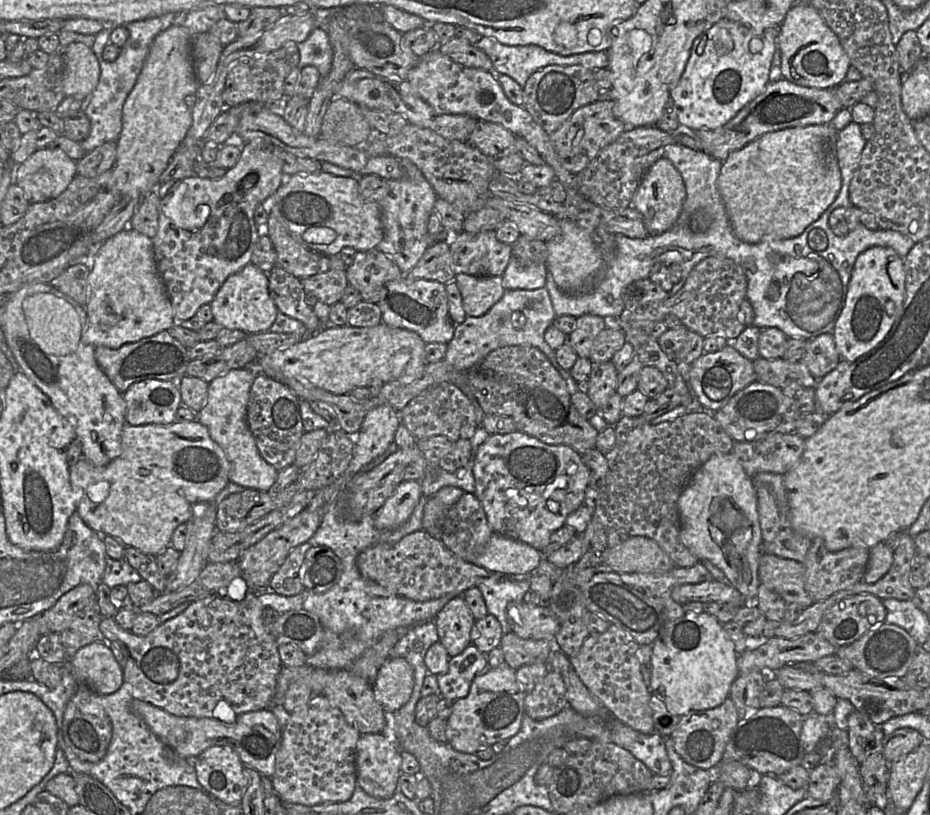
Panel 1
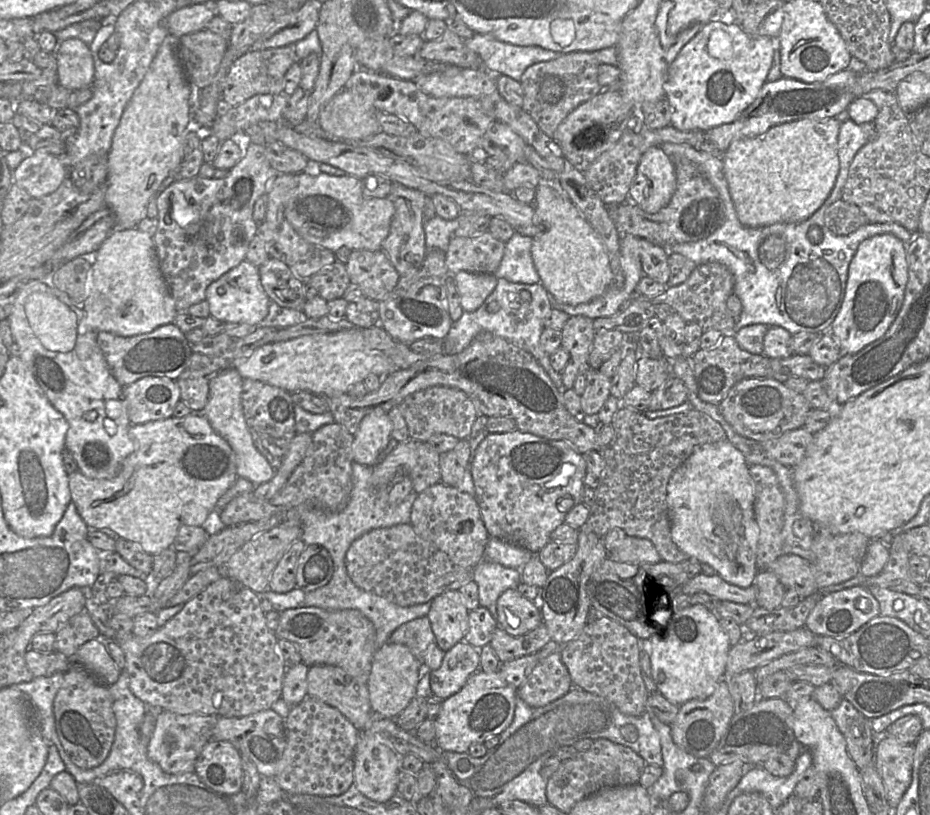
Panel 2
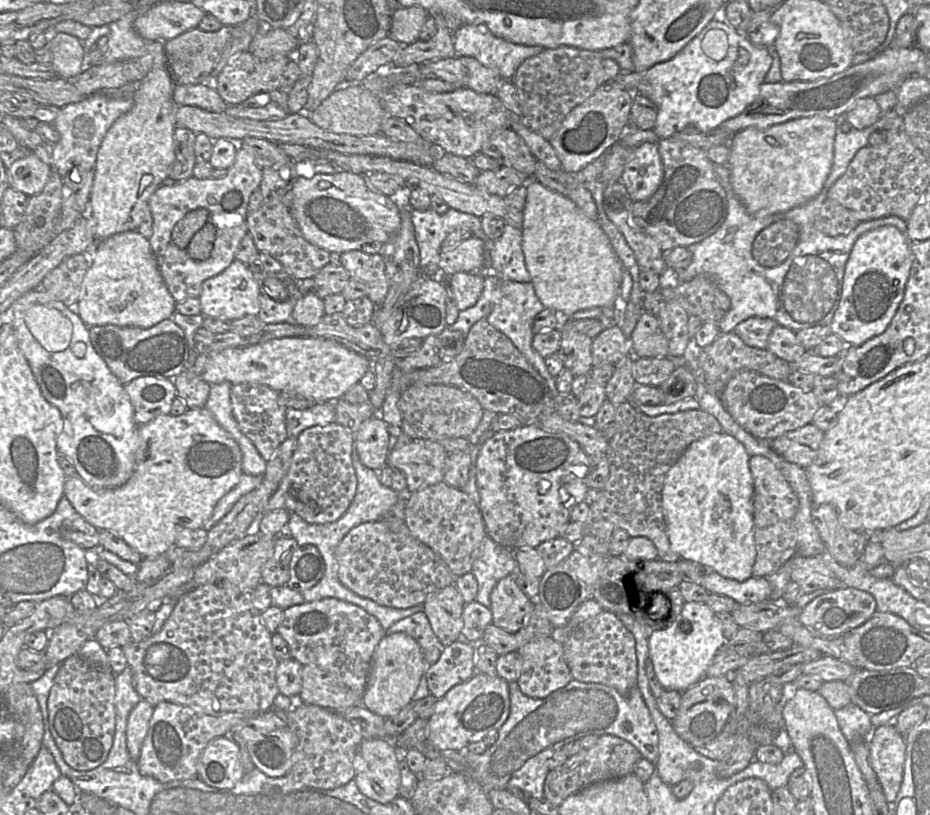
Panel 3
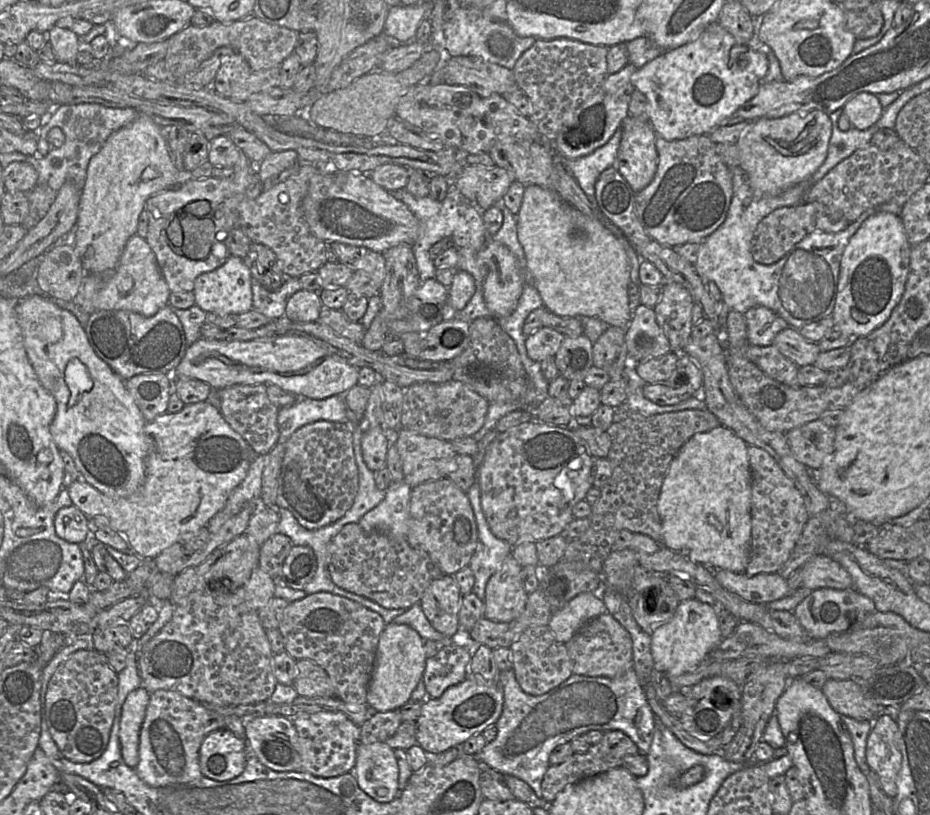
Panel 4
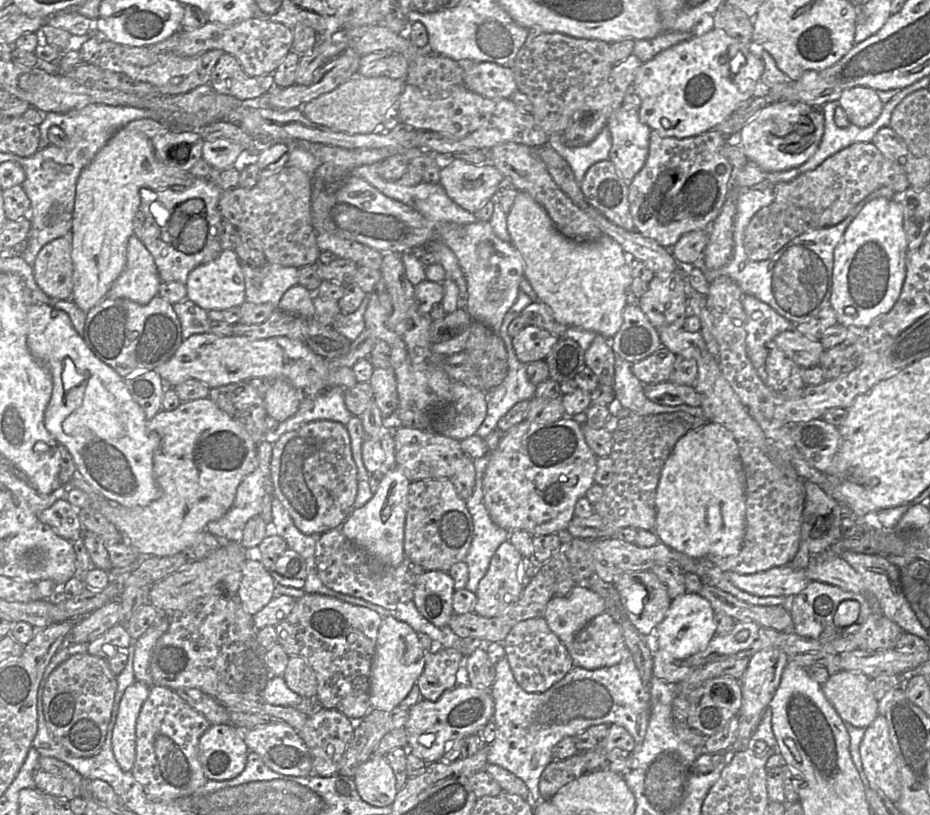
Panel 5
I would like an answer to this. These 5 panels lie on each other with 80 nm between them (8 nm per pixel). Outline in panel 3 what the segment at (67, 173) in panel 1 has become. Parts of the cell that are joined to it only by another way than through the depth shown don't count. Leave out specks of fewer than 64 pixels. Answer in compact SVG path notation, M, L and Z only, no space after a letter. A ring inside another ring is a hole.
M34 152L16 160L7 169L9 187L23 192L28 197L39 194L51 174L51 166L43 162Z

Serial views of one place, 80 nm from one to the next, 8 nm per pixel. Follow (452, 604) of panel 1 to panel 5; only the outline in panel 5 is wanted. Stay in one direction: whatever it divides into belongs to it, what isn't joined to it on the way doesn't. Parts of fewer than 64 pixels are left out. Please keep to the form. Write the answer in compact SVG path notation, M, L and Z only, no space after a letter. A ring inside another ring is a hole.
M428 570L416 582L413 601L429 622L444 628L454 614L454 592L454 581L448 572Z

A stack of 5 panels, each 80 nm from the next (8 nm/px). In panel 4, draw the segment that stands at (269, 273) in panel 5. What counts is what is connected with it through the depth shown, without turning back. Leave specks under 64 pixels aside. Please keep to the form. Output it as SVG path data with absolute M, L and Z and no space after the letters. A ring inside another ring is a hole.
M285 275L285 281L277 291L268 291L254 278L251 287L253 309L270 320L284 317L287 301L302 289L299 278L289 275Z

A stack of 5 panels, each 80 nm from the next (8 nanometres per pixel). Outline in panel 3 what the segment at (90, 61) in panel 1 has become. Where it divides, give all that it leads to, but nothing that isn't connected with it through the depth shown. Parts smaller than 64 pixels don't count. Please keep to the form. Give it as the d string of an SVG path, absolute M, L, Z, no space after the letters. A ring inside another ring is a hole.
M58 32L49 41L53 54L53 68L59 75L72 80L82 73L84 59L83 41L75 36Z

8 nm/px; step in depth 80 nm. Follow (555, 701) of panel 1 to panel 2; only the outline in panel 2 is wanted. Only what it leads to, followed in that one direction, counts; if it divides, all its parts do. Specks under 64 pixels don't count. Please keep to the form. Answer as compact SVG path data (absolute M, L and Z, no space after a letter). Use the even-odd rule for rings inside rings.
M559 648L539 660L517 692L529 706L542 707L565 695L573 686Z

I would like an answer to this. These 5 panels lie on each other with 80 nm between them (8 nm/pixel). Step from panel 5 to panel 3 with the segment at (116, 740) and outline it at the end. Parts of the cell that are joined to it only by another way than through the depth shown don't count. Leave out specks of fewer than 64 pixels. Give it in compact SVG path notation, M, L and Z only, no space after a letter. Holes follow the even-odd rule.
M142 698L132 709L127 721L127 748L130 756L138 760L142 743L147 735L154 705Z

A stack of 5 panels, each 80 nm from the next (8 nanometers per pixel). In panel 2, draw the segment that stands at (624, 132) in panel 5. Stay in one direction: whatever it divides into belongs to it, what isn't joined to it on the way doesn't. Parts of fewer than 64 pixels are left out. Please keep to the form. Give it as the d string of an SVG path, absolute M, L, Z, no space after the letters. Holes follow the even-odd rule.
M659 146L647 149L640 158L628 193L628 201L654 214L665 207L676 189L674 161Z

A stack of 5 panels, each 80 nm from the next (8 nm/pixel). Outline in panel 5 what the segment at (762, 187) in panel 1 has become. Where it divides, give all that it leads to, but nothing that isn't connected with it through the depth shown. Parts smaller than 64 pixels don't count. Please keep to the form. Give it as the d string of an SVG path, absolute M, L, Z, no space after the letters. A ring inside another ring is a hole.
M777 102L766 105L740 131L740 147L748 158L767 172L780 172L804 164L817 150L824 132L822 106Z

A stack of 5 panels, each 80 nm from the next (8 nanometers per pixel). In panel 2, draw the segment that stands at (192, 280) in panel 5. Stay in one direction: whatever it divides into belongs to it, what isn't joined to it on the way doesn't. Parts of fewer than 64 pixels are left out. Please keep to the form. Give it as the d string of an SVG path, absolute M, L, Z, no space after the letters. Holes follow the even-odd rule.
M247 260L223 274L206 289L205 300L209 305L210 316L223 323L246 323L259 326L268 315L270 299L260 281L258 268Z

